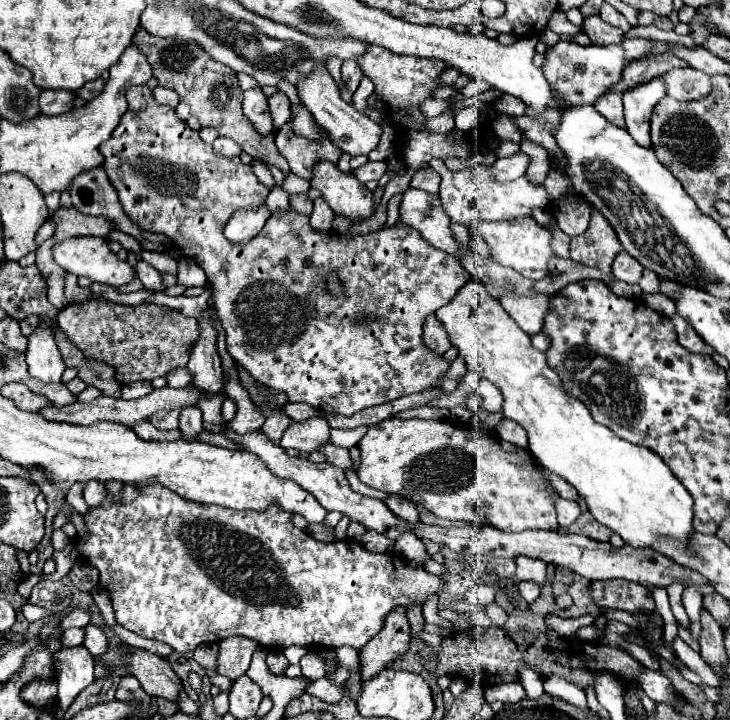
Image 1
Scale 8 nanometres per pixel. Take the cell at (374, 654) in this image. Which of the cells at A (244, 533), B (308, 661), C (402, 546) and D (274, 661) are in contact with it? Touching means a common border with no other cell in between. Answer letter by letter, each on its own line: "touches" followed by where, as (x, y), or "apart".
A: touches (383, 624)
B: apart
C: apart
D: apart

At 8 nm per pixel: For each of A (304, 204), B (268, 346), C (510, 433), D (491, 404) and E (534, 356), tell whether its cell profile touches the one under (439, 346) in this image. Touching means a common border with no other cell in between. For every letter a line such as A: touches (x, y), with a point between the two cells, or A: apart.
A: apart
B: touches (422, 338)
C: apart
D: apart
E: touches (443, 330)

